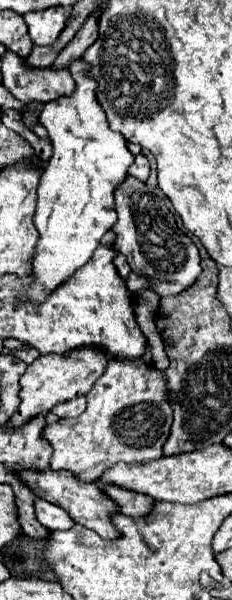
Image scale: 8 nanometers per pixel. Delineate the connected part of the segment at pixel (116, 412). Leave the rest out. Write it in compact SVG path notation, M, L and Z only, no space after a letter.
M110 360L110 362L108 362L108 368L106 368L106 372L104 372L104 376L94 384L94 388L86 394L86 398L88 398L88 408L86 408L78 418L64 418L64 420L58 420L56 424L48 424L48 426L44 428L44 438L48 438L50 444L52 444L52 448L54 448L54 454L52 454L52 460L50 460L50 464L52 464L54 470L70 470L70 472L74 472L80 480L84 480L84 482L94 482L94 480L98 480L98 478L102 476L102 472L106 472L108 468L112 468L112 466L118 464L118 462L128 462L128 464L132 464L132 462L150 462L150 460L162 458L162 446L164 446L164 442L168 440L170 426L172 426L172 406L170 406L170 402L168 402L168 384L166 384L166 380L164 380L164 372L162 372L162 370L154 368L152 364L144 364L144 362L120 362L120 360Z

